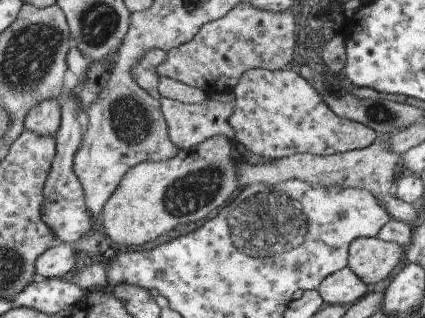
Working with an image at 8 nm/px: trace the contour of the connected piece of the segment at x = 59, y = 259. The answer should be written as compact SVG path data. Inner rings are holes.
M58 242L58 245L47 249L37 257L33 265L32 279L58 278L69 274L74 270L76 263L80 264L83 258L83 255L78 253L76 255L68 244Z

